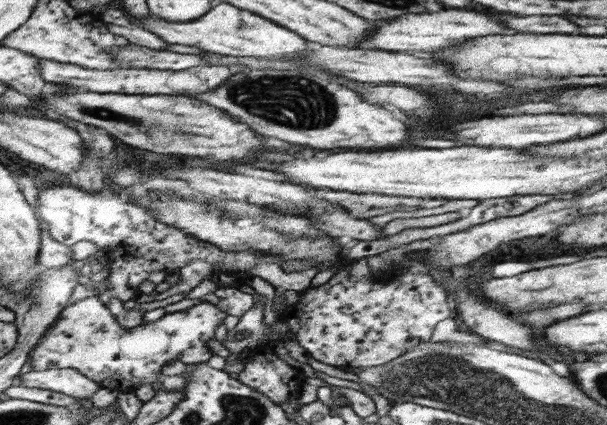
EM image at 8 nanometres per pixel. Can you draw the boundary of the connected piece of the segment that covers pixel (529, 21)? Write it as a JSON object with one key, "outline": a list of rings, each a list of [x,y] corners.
{"outline":[[[507,16],[505,20],[509,20],[507,25],[513,30],[519,32],[533,32],[533,34],[581,34],[577,32],[579,26],[575,26],[573,22],[561,18],[561,16],[525,16],[525,18],[517,18],[517,16]]]}

